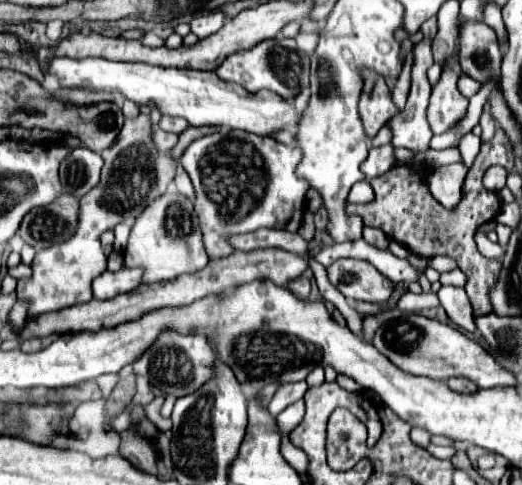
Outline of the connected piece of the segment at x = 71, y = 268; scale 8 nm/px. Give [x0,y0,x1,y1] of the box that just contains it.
[16,113,178,319]

